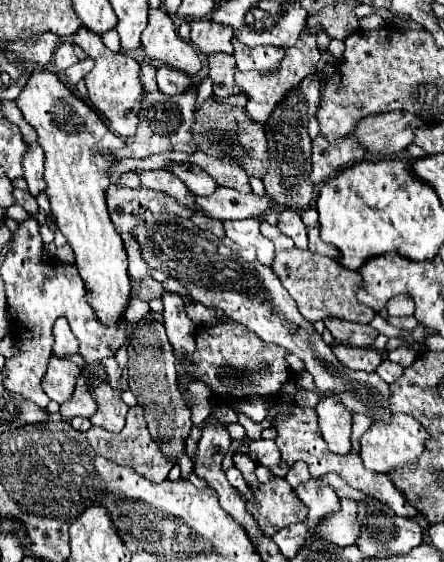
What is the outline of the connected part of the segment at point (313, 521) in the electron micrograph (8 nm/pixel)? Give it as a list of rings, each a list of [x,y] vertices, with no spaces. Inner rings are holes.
[[[309,481],[303,483],[295,489],[295,495],[307,505],[309,515],[305,519],[305,525],[309,529],[317,527],[323,519],[327,519],[327,515],[335,513],[341,509],[339,505],[339,497],[335,495],[335,491],[327,485],[321,485],[319,481]]]

